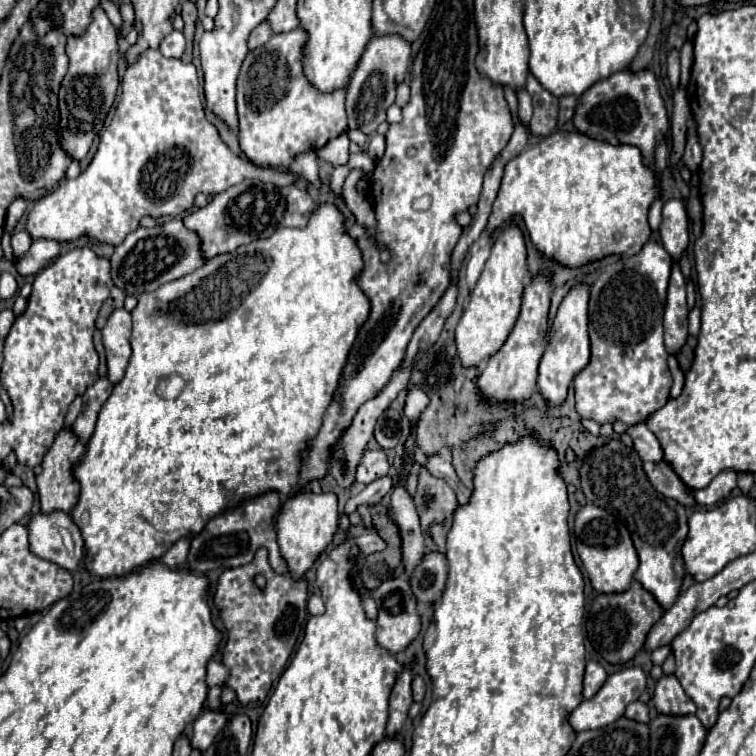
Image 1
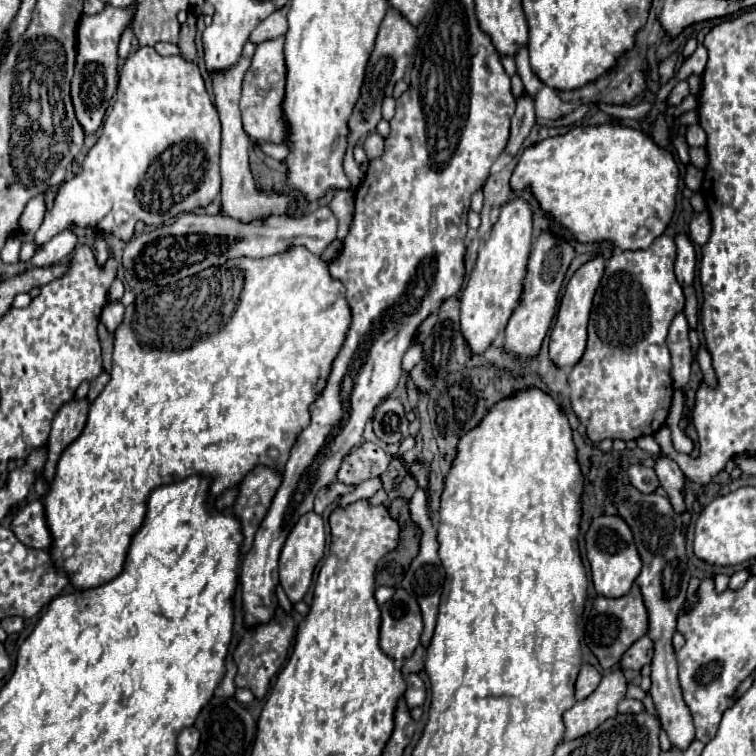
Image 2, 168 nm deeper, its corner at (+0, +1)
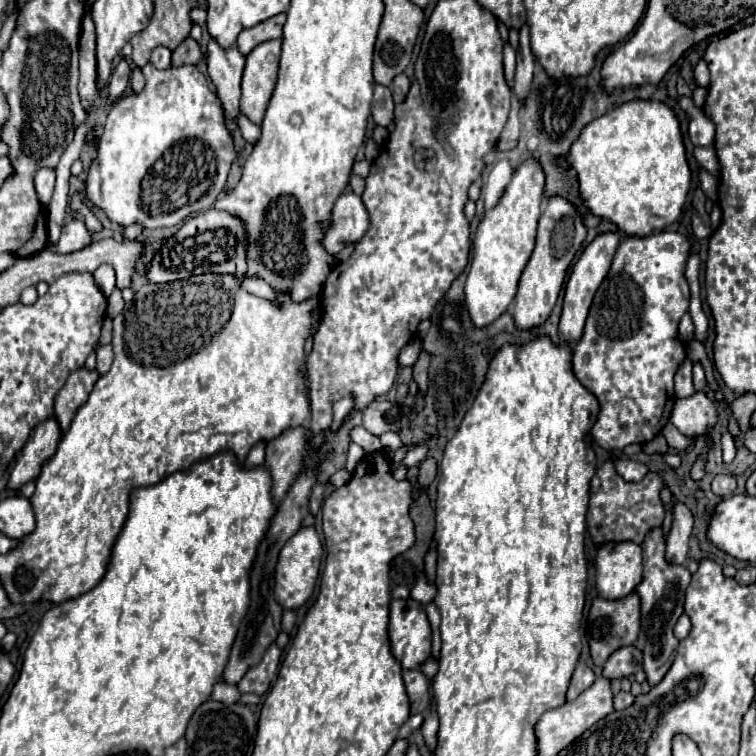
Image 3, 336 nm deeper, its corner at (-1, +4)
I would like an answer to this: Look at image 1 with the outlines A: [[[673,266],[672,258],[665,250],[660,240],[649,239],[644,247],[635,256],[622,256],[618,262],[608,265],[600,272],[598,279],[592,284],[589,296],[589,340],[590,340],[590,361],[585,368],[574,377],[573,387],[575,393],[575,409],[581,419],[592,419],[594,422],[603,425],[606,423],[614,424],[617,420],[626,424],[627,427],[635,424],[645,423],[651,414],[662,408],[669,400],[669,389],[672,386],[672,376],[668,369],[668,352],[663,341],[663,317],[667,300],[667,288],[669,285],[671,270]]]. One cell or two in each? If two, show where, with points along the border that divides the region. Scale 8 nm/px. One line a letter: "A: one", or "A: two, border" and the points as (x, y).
A: one

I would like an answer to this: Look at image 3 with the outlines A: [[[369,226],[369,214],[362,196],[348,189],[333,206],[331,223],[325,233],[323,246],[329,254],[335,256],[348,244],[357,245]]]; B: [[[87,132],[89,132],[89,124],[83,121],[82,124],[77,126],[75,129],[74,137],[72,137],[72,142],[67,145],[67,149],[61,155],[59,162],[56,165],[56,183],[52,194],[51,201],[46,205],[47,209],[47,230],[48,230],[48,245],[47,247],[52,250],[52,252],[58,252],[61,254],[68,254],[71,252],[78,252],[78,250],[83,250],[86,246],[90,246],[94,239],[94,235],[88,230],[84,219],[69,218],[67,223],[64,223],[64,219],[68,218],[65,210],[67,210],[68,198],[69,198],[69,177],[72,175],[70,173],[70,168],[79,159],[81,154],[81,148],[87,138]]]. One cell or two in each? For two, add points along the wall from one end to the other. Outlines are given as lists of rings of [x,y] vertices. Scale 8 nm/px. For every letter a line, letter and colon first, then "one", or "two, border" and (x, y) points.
A: one
B: two, border (64, 223), (61, 226), (58, 240), (55, 243), (48, 243)

